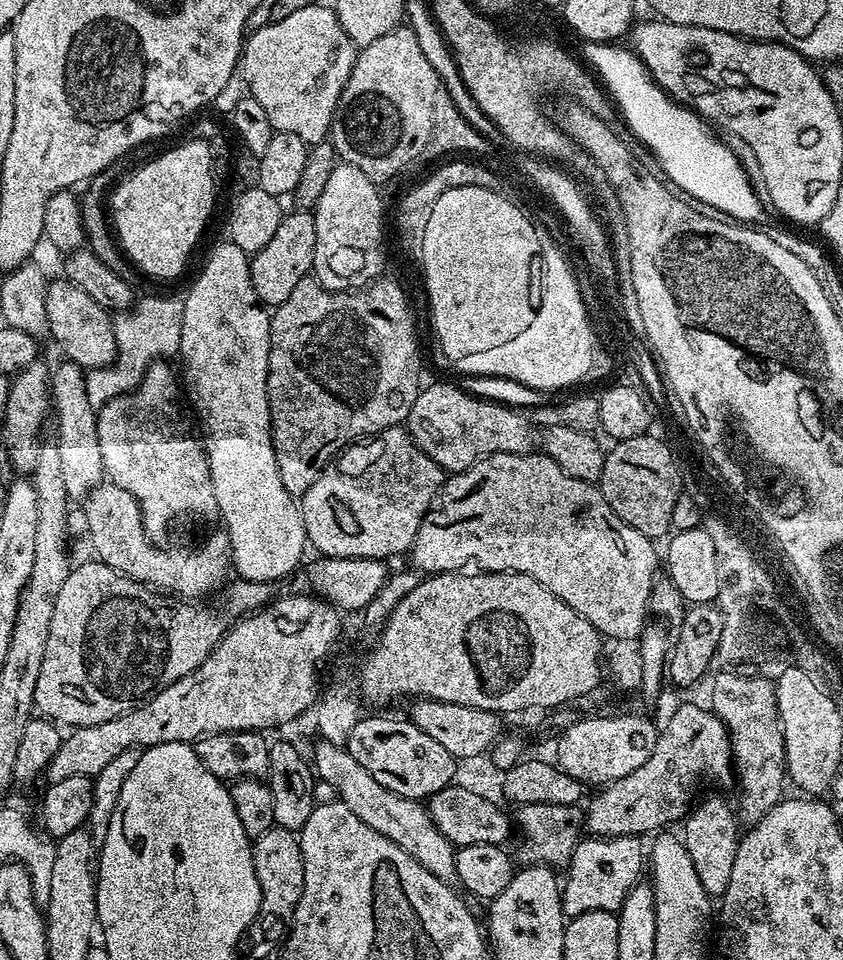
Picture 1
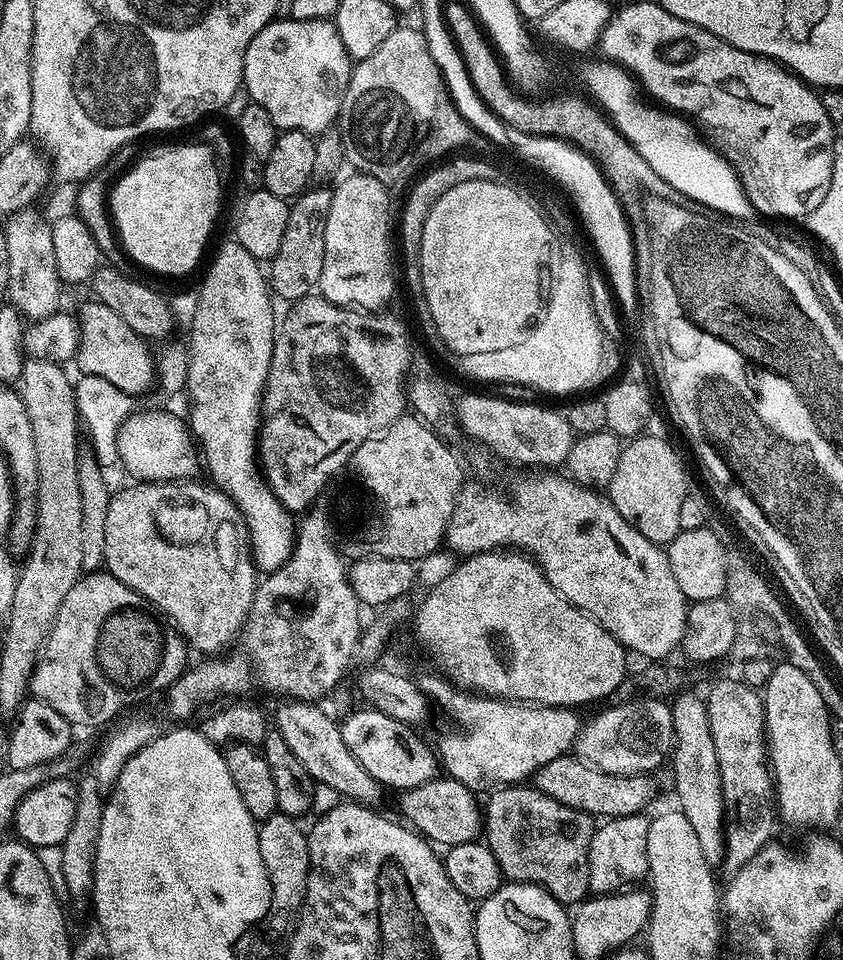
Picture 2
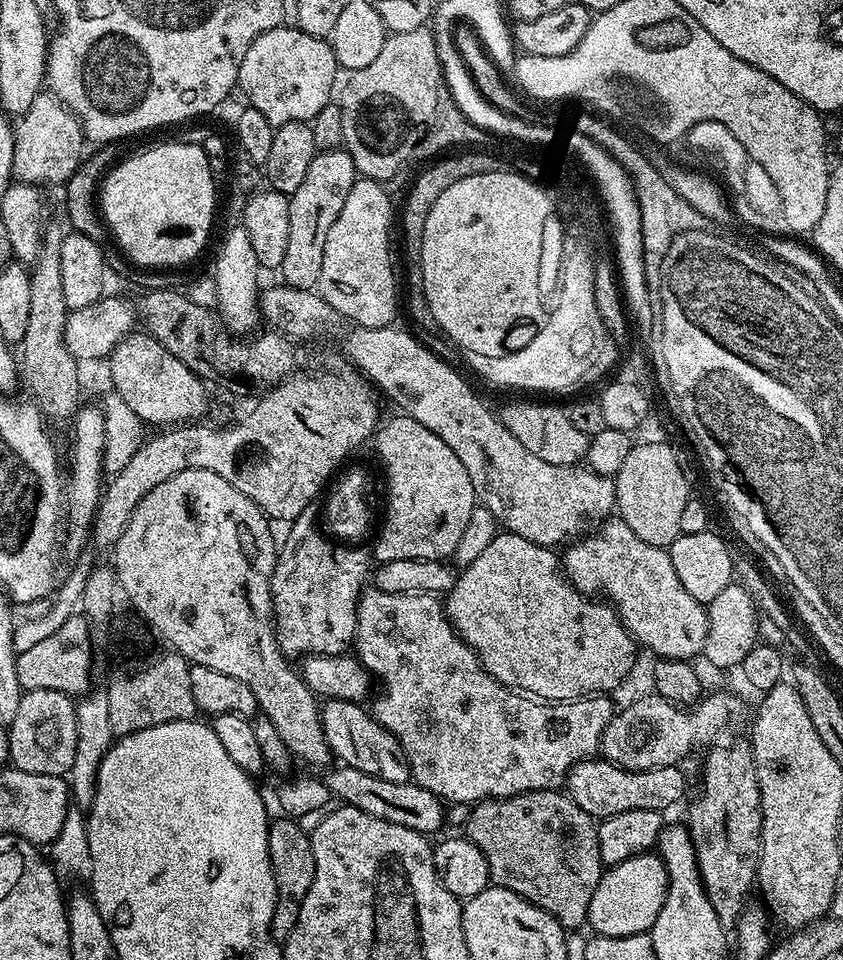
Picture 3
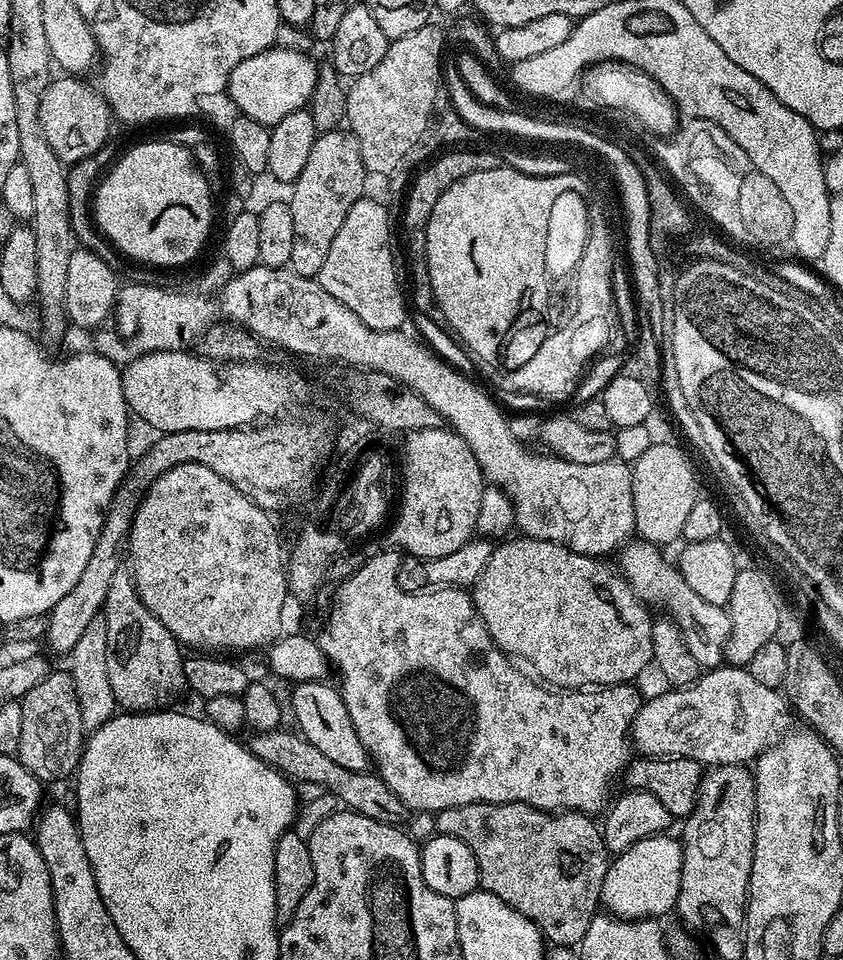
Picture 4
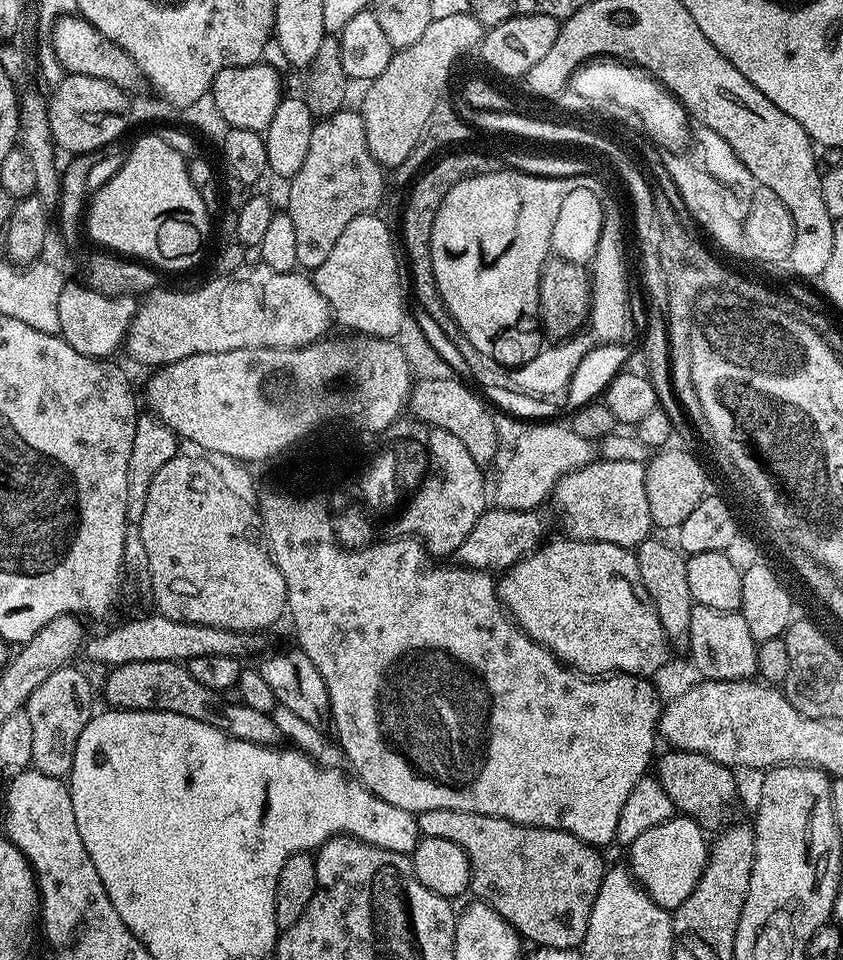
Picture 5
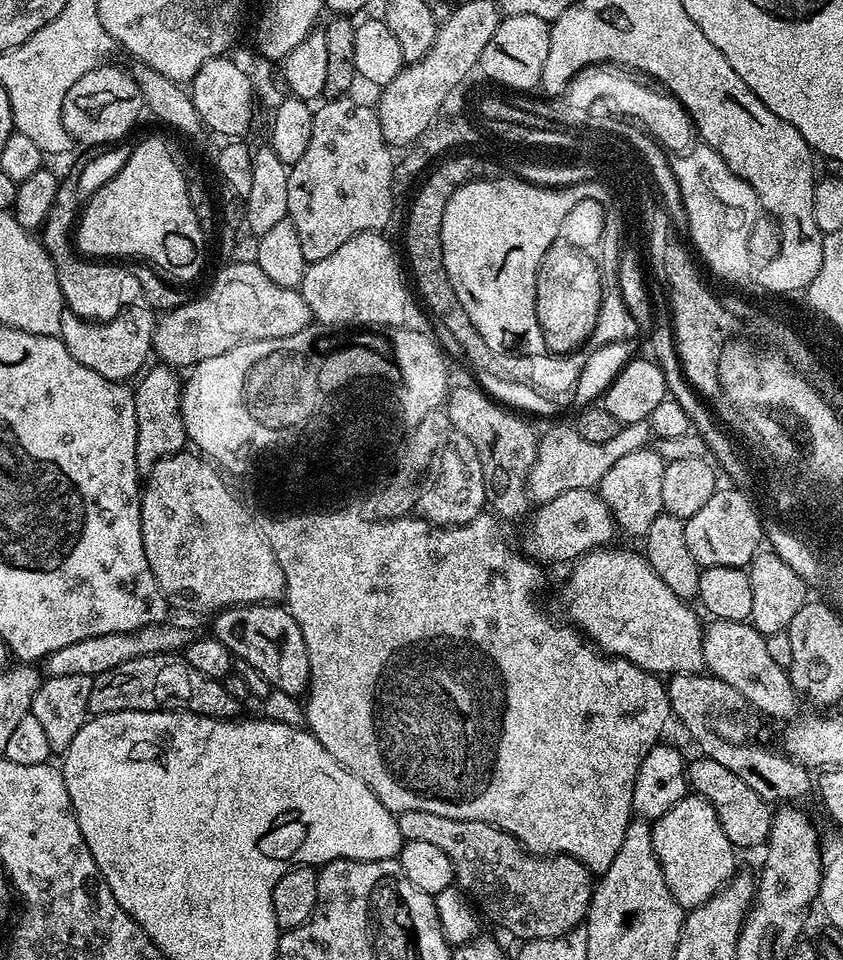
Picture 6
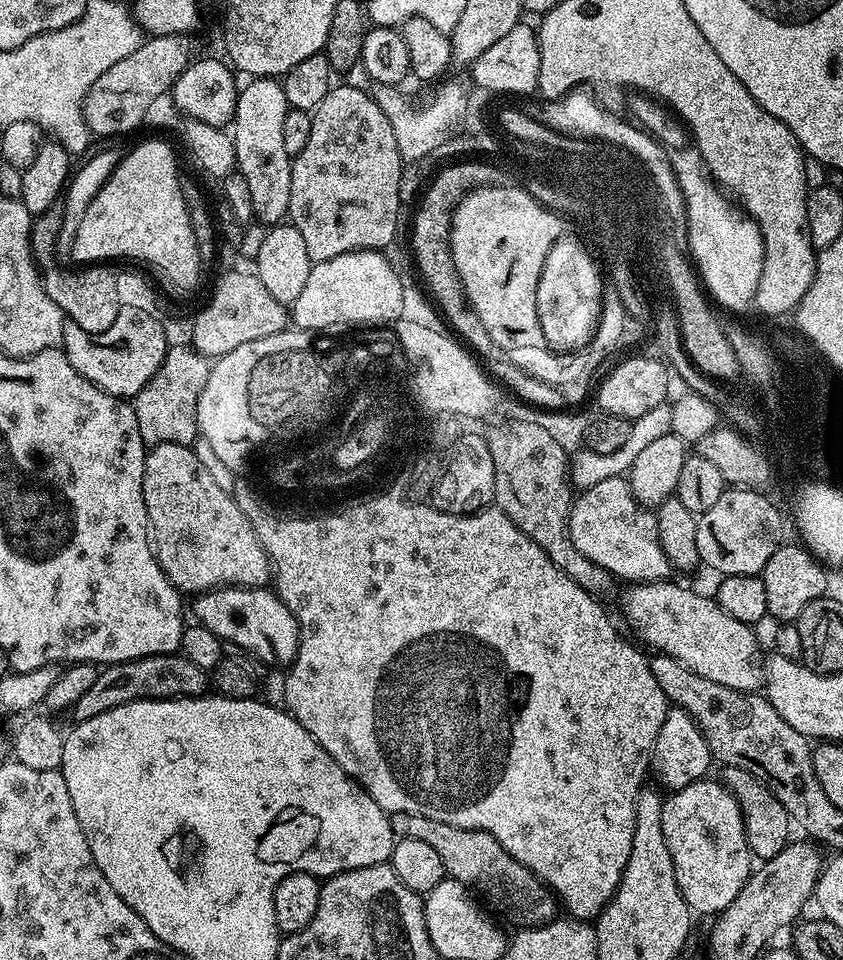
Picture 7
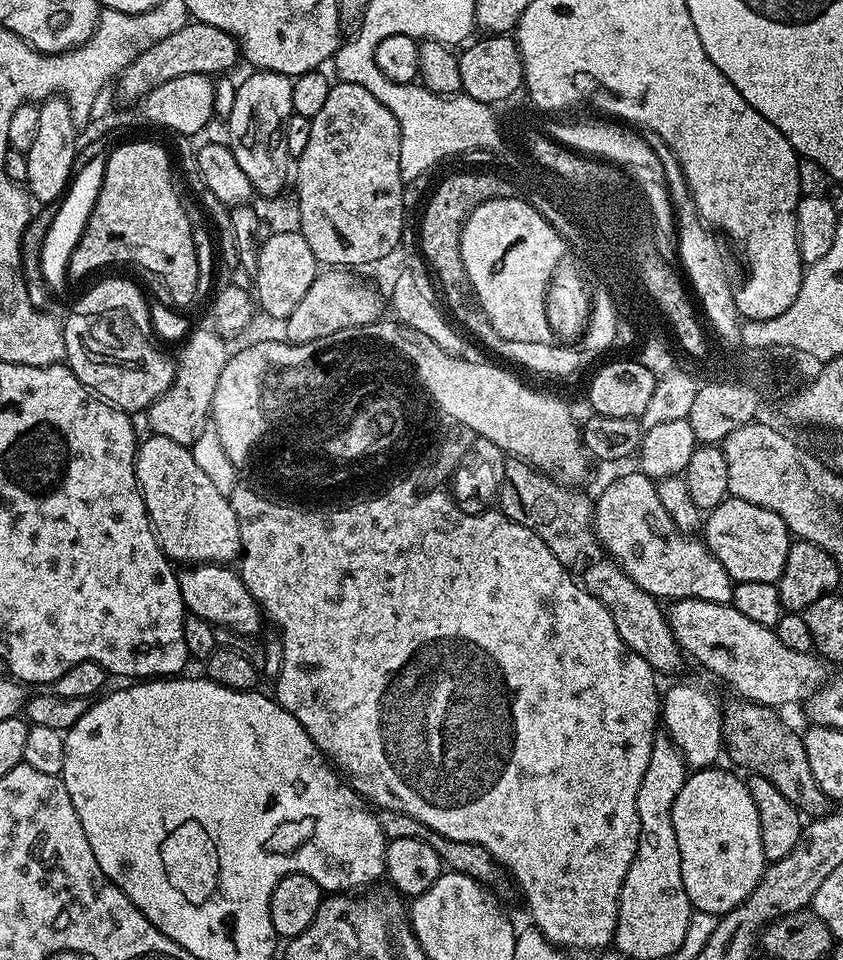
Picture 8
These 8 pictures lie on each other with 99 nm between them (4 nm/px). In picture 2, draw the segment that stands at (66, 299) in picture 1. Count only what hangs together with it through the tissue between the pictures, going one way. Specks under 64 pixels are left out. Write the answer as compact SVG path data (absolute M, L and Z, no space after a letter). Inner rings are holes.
M89 302L78 311L78 323L80 346L76 350L74 364L81 368L81 373L104 378L110 386L131 394L144 392L154 384L154 360L152 364L152 352L148 349L151 347L144 337L134 334L134 330L114 314L114 310Z

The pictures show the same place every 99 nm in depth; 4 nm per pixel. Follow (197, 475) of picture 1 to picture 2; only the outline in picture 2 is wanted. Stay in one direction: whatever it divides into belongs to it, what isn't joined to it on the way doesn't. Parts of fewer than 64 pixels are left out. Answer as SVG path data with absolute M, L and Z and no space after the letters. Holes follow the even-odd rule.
M133 411L117 432L119 463L136 482L187 480L195 477L198 468L198 448L185 421L172 412Z

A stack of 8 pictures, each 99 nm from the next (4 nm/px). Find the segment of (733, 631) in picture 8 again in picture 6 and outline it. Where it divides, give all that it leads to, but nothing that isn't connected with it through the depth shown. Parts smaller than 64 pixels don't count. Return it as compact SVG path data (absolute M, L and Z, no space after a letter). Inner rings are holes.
M616 547L595 548L571 565L572 573L564 584L567 619L601 652L609 656L621 656L642 670L653 674L699 673L704 668L702 642L705 625L700 624L696 617L697 609L689 601L678 598L678 594L674 594L674 590L670 590L670 586L666 586L658 574L654 574L639 551L627 552L624 548Z

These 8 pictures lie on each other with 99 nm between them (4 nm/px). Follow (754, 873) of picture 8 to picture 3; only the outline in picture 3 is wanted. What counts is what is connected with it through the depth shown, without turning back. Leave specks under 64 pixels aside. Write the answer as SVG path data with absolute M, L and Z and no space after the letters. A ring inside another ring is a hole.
M651 851L641 852L639 856L631 856L622 862L605 867L598 882L598 890L594 890L594 898L590 898L587 927L592 927L591 931L597 936L633 936L650 933L666 900L667 880L666 866L660 857Z

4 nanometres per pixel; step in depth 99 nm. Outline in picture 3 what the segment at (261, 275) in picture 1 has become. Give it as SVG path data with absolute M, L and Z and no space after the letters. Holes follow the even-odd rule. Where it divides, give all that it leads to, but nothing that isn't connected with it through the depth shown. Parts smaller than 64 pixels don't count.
M343 147L317 151L316 157L306 169L302 186L288 196L290 206L290 235L286 242L286 258L282 258L278 272L283 283L292 288L315 289L322 274L322 250L326 250L326 234L342 211L350 186L358 179L358 173L350 154Z

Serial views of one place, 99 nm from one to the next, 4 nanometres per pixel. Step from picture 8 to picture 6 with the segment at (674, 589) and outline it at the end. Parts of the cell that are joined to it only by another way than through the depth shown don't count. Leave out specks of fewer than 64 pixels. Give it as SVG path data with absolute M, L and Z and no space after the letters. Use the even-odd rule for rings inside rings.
M579 488L578 490L566 490L558 494L558 498L550 498L539 505L540 508L527 517L528 525L524 528L524 545L522 551L529 560L545 562L544 560L568 560L575 562L595 548L602 548L613 543L618 536L616 521L612 519L612 511L606 506L599 491L591 488Z

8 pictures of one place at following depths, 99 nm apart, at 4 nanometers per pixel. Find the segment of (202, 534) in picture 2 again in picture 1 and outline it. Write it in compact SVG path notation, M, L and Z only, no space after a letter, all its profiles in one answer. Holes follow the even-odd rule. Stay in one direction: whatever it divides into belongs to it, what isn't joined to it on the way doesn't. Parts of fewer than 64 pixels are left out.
M111 482L94 486L82 501L82 508L84 520L88 523L88 536L96 551L93 552L95 559L118 570L123 576L181 598L207 597L204 596L207 592L215 593L229 579L232 551L228 534L223 530L210 533L204 544L196 549L160 548L164 546L148 539L136 499L122 490L122 486Z

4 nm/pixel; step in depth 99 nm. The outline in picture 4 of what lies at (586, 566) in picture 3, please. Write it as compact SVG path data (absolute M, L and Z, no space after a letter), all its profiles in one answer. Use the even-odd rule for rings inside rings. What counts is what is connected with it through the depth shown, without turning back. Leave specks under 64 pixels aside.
M633 539L619 549L619 570L628 579L628 585L632 587L634 594L638 594L638 598L645 606L652 610L661 608L664 611L661 613L667 614L676 621L676 625L684 632L686 646L690 646L690 654L694 654L694 658L698 658L701 669L711 670L721 667L725 663L724 647L730 638L730 618L727 607L719 608L714 606L714 602L706 602L698 594L694 594L694 590L690 590L690 586L686 586L686 578L682 578L679 567L673 561L671 564L660 552L663 551L657 545L648 543L647 540Z

